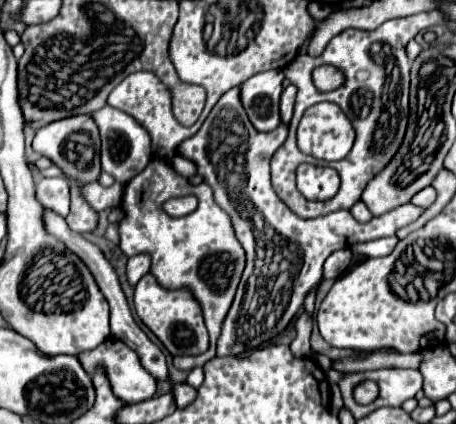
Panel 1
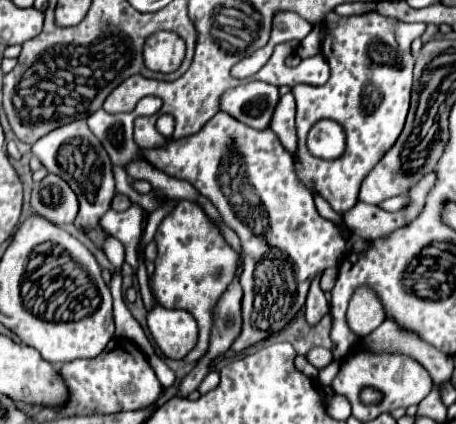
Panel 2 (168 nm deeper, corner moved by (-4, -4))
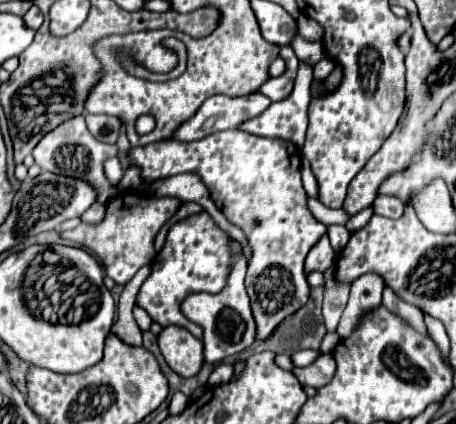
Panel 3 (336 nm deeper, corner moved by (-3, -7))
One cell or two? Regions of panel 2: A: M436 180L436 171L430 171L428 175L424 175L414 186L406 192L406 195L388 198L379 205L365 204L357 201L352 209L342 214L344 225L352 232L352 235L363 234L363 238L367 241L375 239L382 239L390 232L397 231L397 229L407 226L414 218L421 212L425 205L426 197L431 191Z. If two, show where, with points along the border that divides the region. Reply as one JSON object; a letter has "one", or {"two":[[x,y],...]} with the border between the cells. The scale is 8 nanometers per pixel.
{"A":{"two":[[406,195],[407,202],[400,209],[389,211],[377,206]]}}

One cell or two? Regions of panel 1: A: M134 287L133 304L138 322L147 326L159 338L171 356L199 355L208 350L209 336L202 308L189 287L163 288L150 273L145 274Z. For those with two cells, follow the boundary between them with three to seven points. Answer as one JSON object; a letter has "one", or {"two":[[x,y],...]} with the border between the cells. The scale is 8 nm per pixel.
{"A":"one"}

